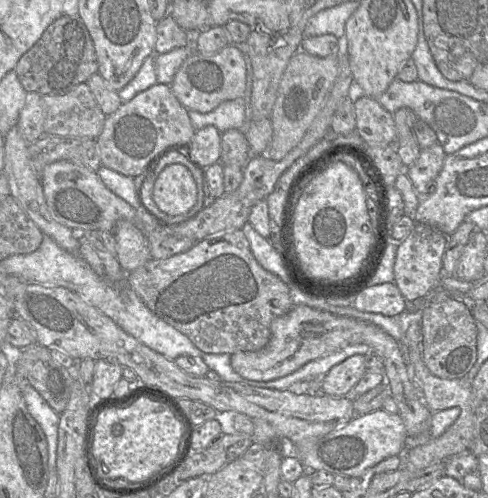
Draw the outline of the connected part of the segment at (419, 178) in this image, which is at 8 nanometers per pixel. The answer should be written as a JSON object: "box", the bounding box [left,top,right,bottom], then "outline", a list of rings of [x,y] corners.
{"box":[405,143,446,202],"outline":[[[437,143],[420,150],[416,161],[405,168],[419,202],[427,199],[434,192],[434,183],[440,173],[446,154]]]}

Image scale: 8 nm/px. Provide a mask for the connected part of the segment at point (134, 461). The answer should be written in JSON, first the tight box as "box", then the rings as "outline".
{"box":[92,397,184,482],"outline":[[[140,397],[128,408],[102,411],[96,421],[92,454],[101,479],[140,482],[169,465],[178,455],[184,427],[163,402]]]}

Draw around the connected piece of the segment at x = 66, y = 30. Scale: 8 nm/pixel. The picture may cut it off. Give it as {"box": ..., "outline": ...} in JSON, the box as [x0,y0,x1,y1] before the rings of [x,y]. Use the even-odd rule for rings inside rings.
{"box":[15,15,98,96],"outline":[[[63,15],[53,21],[40,39],[19,59],[15,71],[26,92],[35,92],[41,96],[61,95],[72,90],[88,78],[98,73],[98,57],[90,33],[79,15]]]}

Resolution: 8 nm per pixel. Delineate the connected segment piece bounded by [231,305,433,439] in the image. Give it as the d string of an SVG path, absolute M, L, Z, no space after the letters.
M306 305L294 306L271 322L270 339L263 349L231 355L231 366L244 379L267 382L287 376L310 361L354 344L369 346L382 360L389 395L398 407L398 414L408 437L412 439L425 434L429 429L433 412L416 393L416 385L414 388L411 374L404 362L402 344L371 322L335 316Z

